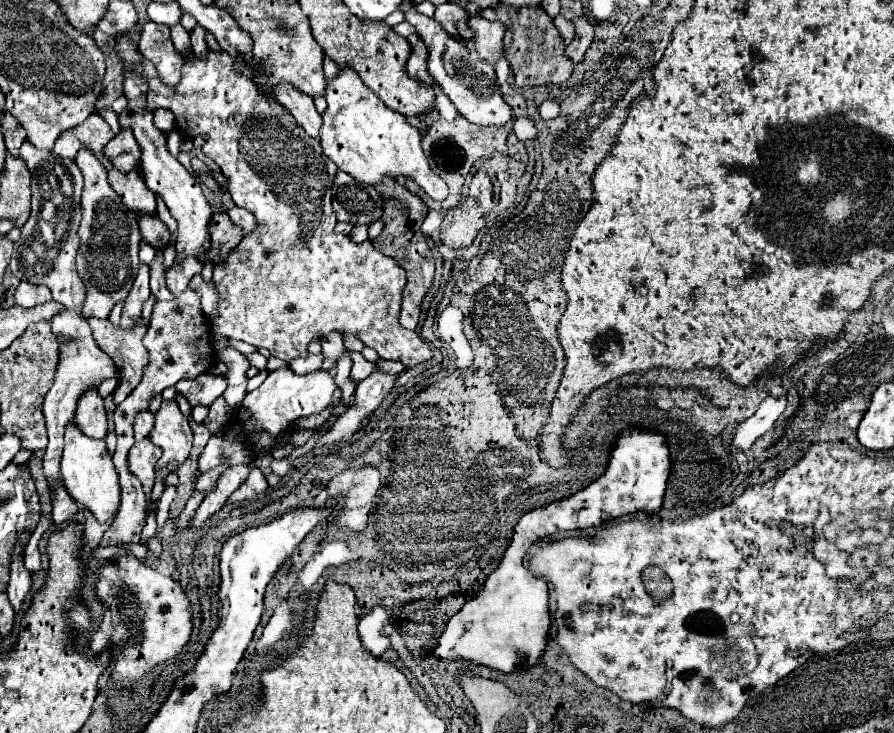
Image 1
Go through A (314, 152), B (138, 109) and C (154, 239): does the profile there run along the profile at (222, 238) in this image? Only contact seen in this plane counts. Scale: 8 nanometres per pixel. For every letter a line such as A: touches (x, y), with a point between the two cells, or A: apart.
A: touches (230, 252)
B: touches (209, 235)
C: apart

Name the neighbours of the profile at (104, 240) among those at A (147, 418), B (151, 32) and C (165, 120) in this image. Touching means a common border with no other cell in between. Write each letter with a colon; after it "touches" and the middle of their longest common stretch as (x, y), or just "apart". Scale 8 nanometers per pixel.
A: apart
B: apart
C: apart

